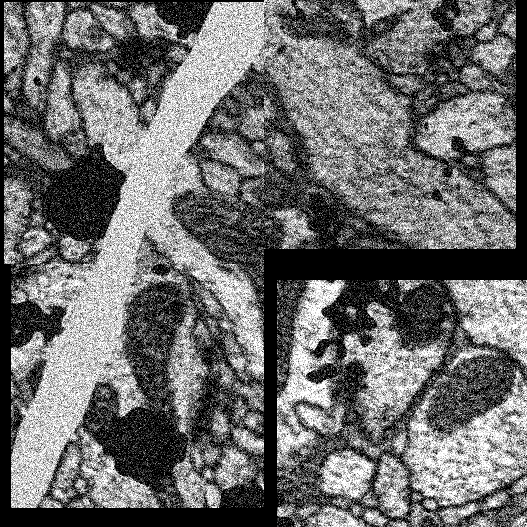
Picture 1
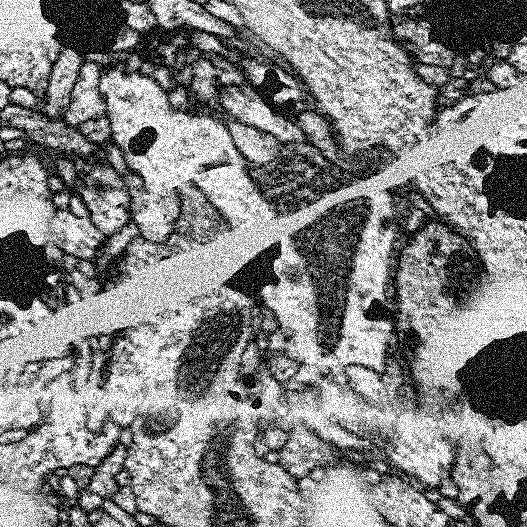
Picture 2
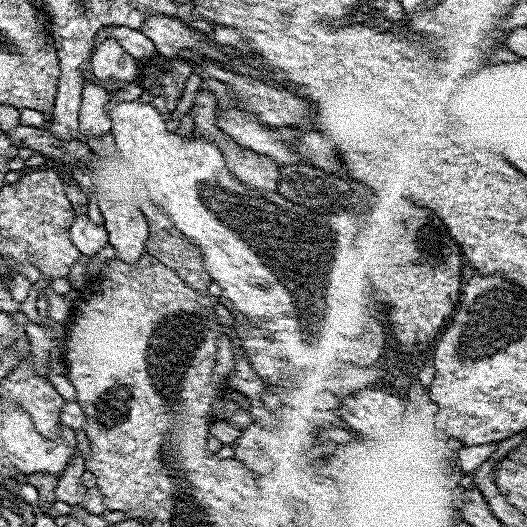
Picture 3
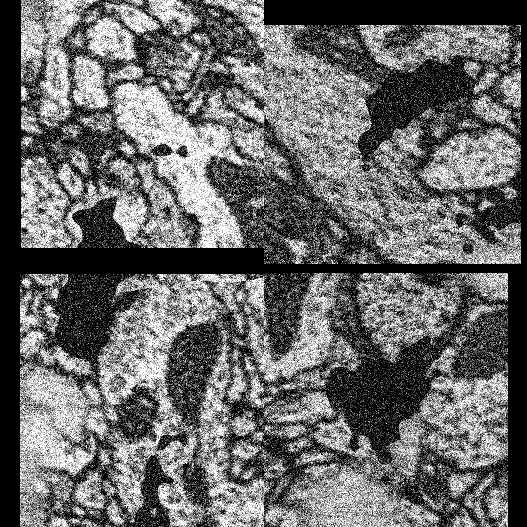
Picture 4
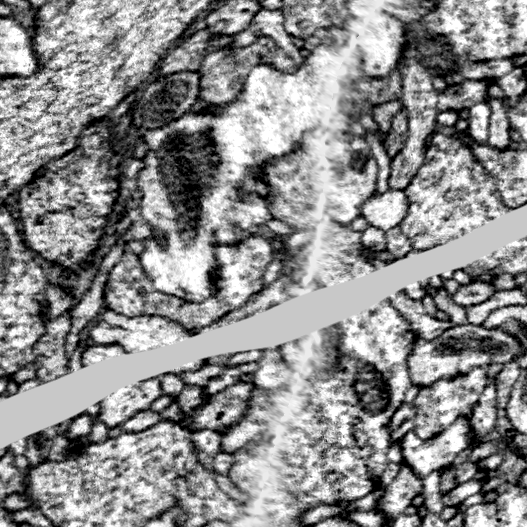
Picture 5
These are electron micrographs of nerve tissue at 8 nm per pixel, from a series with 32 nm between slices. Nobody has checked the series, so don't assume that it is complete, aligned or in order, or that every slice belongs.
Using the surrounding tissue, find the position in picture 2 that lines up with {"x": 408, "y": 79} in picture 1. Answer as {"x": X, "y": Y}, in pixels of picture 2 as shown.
{"x": 434, "y": 70}

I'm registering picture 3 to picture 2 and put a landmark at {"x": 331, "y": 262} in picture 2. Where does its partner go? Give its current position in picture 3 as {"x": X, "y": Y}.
{"x": 306, "y": 278}

